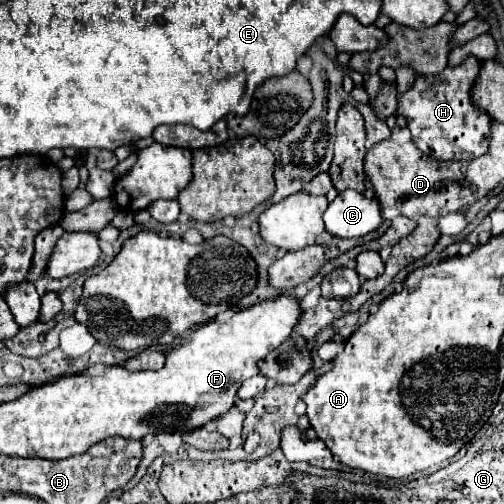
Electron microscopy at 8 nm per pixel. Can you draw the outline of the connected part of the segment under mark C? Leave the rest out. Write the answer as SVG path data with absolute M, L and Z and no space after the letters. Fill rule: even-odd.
M356 190L340 192L324 212L324 226L336 238L358 238L382 224L376 198L366 198Z

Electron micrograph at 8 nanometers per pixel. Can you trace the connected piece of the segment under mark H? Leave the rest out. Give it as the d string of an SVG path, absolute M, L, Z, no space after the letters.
M468 56L460 66L446 68L438 76L418 76L414 86L406 94L400 94L398 114L406 116L414 144L428 156L448 160L448 158L466 158L466 156L474 158L474 156L486 154L492 120L488 118L488 114L484 110L478 110L472 106L472 96L470 96L470 90L472 90L472 84L474 84L478 72L480 72L480 60L474 56Z

